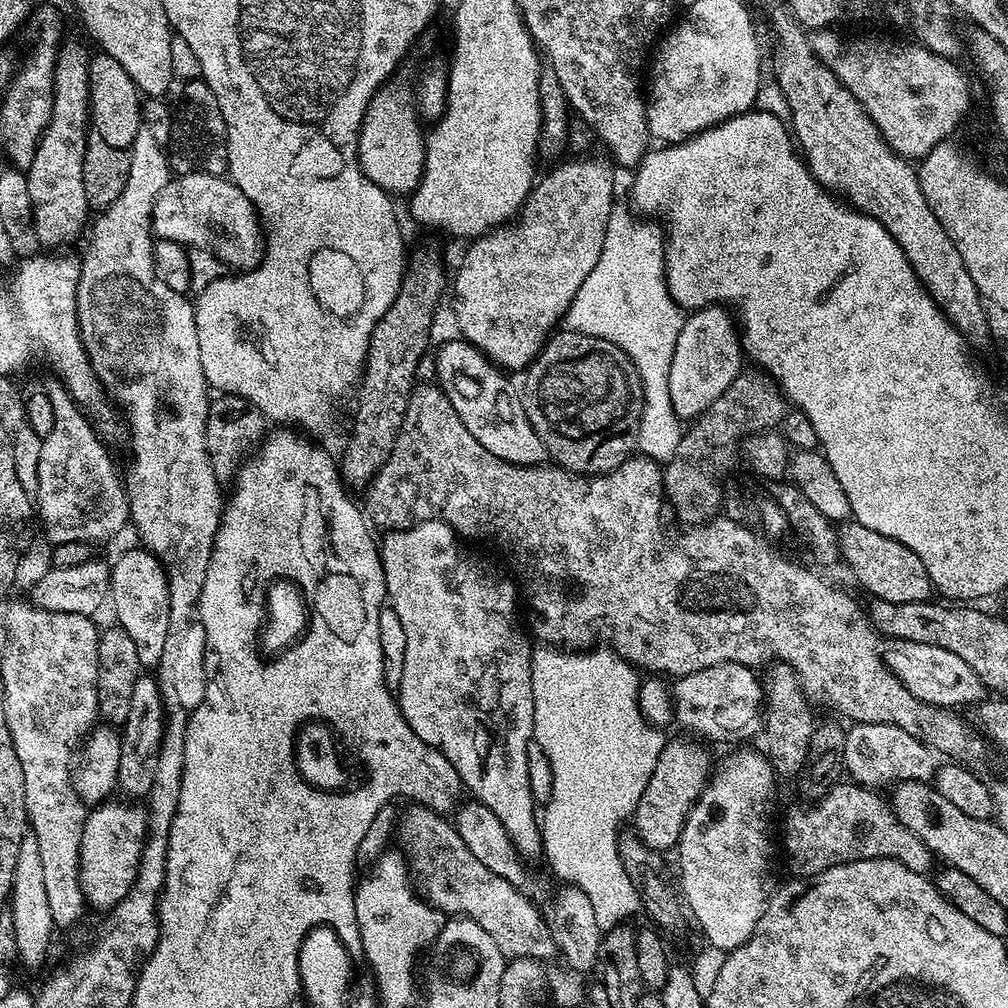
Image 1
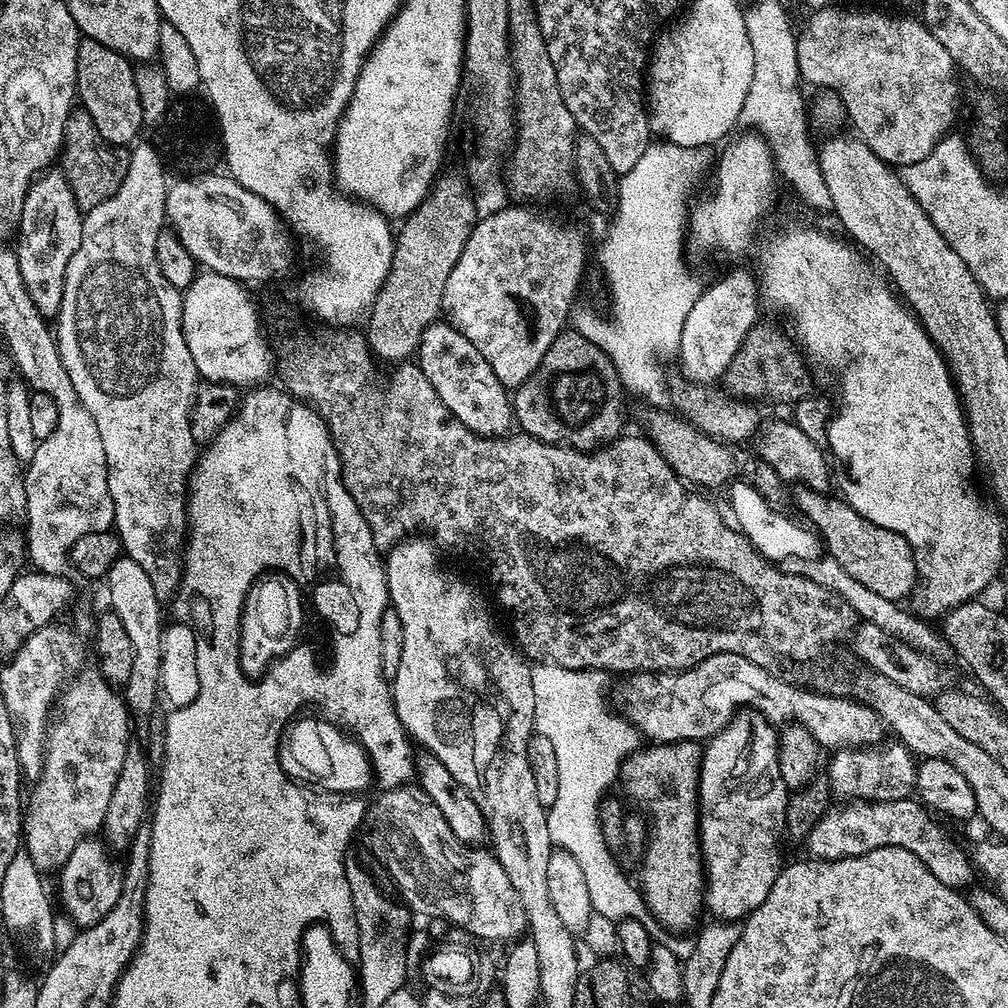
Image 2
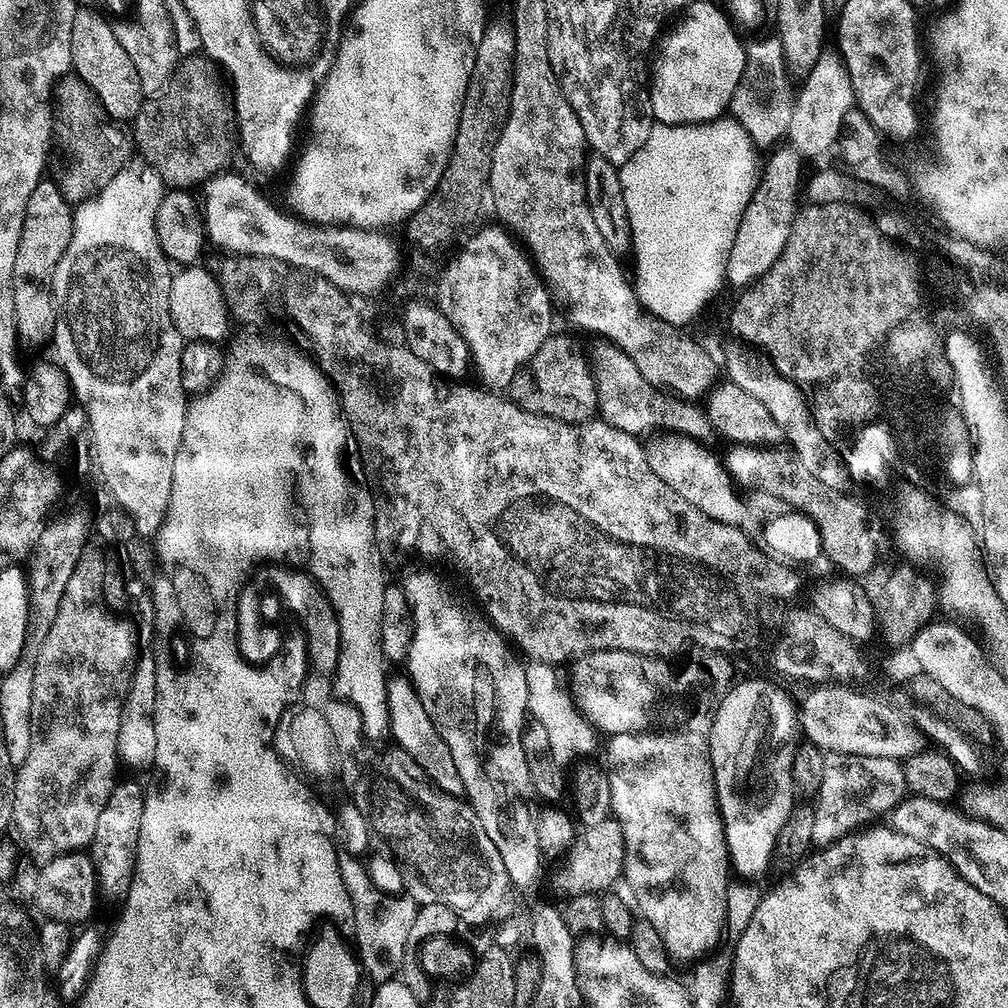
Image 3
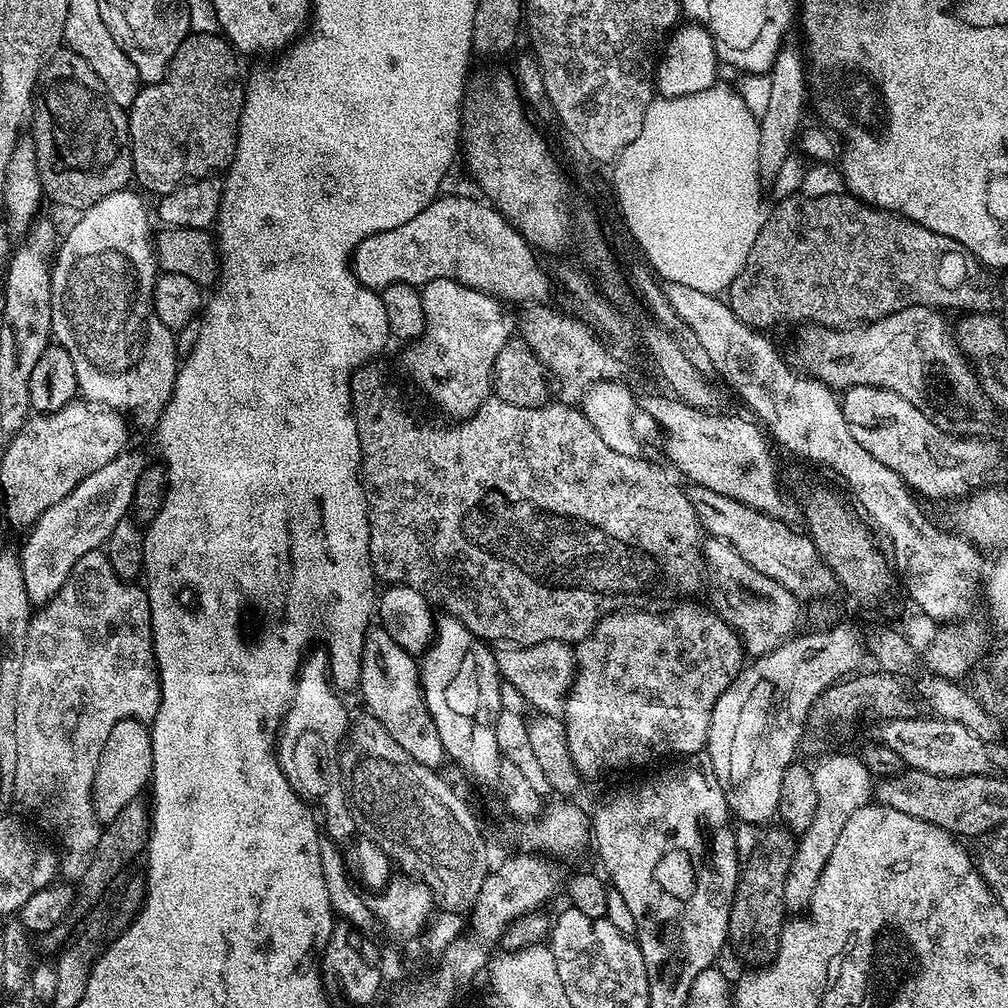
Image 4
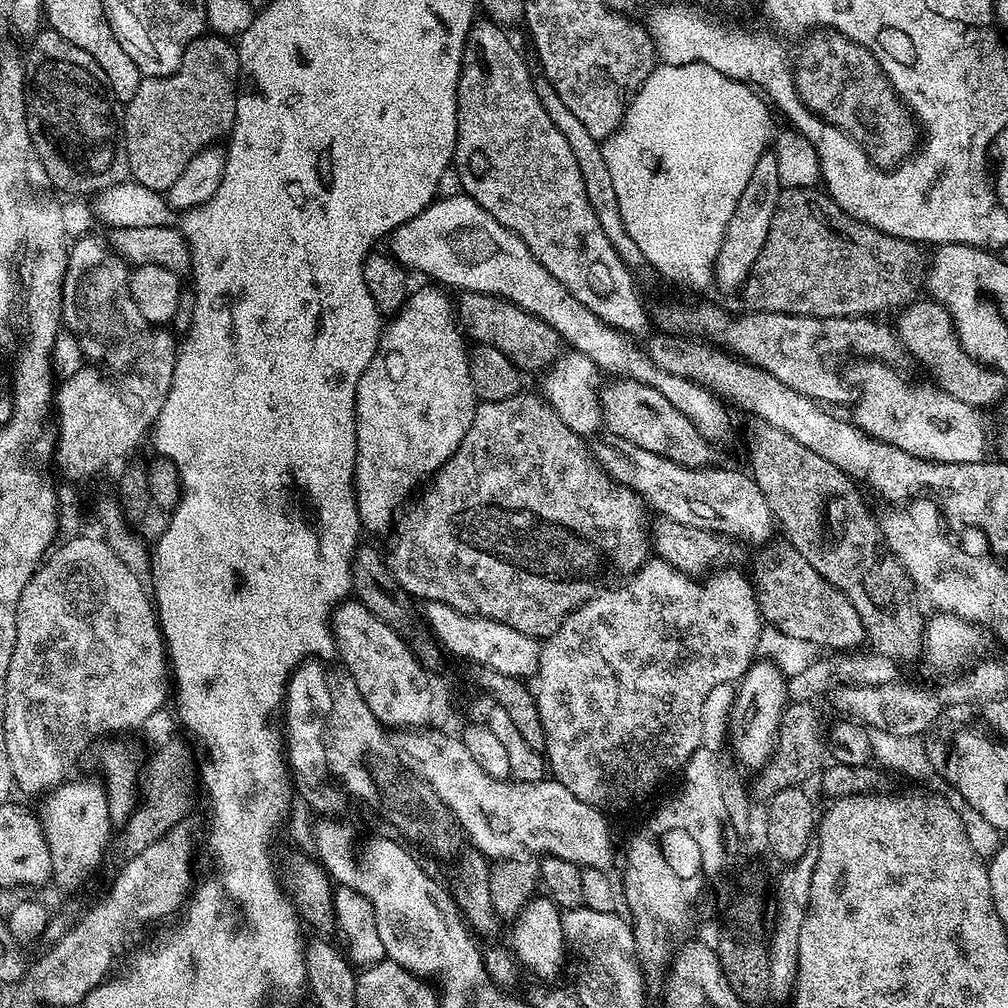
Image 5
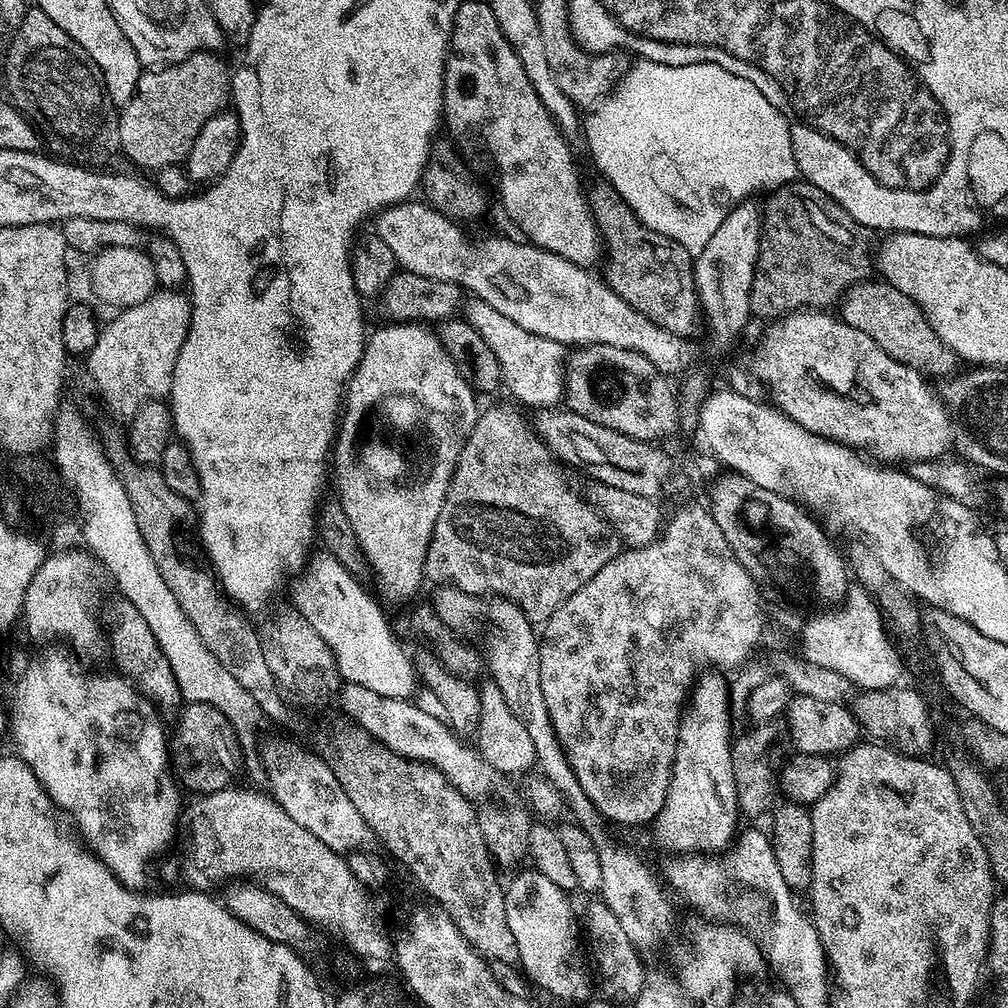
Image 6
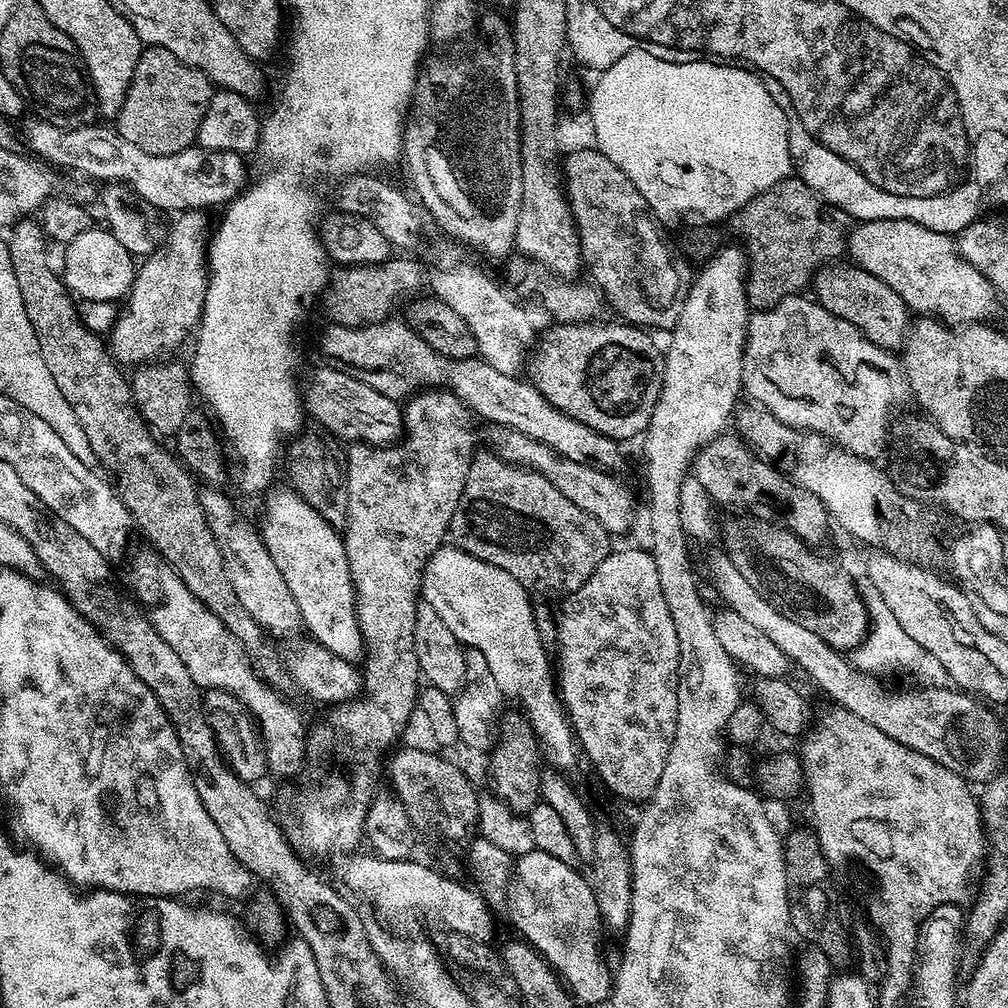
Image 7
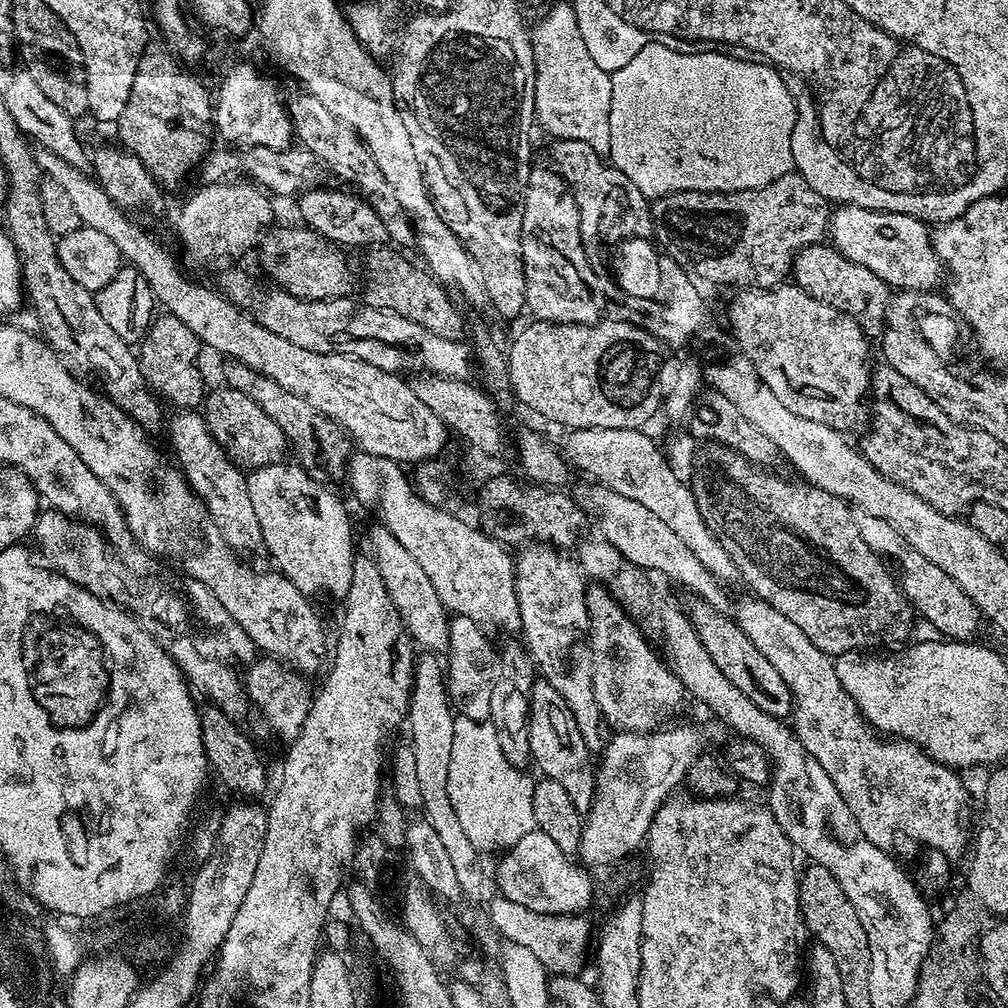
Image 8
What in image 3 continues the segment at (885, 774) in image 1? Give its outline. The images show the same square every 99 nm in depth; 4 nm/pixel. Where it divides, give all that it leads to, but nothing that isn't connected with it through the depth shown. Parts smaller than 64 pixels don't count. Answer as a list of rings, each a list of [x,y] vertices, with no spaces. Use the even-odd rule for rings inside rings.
[[[825,752],[822,762],[822,786],[818,786],[818,794],[814,798],[812,808],[813,845],[823,850],[829,844],[837,844],[849,832],[879,821],[876,820],[879,816],[887,817],[906,796],[901,765],[901,761],[890,758]]]

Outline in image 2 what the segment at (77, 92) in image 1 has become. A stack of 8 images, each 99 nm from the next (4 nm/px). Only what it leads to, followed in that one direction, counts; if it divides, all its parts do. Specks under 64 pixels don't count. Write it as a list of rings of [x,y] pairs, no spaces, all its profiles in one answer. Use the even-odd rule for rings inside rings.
[[[55,167],[41,171],[29,186],[22,206],[20,225],[14,236],[14,251],[24,289],[26,294],[30,294],[30,302],[34,302],[38,311],[46,318],[60,315],[66,266],[70,258],[74,258],[74,250],[78,250],[82,242],[85,217],[75,201],[70,182],[64,177],[63,171]]]

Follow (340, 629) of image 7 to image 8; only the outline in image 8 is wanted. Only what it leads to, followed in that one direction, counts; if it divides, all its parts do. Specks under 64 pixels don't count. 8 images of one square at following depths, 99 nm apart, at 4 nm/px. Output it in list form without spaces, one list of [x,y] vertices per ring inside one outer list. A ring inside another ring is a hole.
[[[277,462],[247,473],[250,503],[258,518],[263,547],[268,548],[275,567],[306,597],[329,592],[342,598],[350,590],[352,573],[352,524],[344,504],[319,484],[309,469],[295,462]]]

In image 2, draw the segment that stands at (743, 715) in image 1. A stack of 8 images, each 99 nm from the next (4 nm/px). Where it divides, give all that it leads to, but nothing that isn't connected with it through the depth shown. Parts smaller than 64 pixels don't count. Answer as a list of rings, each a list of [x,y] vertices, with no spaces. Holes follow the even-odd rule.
[[[723,652],[684,672],[634,672],[625,680],[628,681],[620,692],[622,715],[652,742],[707,742],[728,727],[743,704],[757,708],[764,716],[777,716],[780,722],[806,726],[824,750],[876,746],[885,739],[885,721],[884,724],[880,721],[881,713],[873,708],[846,696],[830,696],[807,687],[795,688],[780,674],[750,662],[750,658],[742,658],[742,654]]]

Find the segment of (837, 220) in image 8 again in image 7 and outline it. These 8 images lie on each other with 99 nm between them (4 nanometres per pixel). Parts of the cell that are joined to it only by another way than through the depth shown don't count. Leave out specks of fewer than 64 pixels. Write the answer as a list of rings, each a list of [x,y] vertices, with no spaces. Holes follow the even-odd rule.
[[[865,220],[849,231],[847,253],[855,267],[874,274],[874,278],[882,278],[882,282],[886,282],[886,286],[890,286],[890,290],[894,290],[913,313],[935,316],[949,326],[995,321],[992,319],[1000,308],[1001,297],[995,286],[960,256],[955,239],[947,232],[930,230],[909,220]]]

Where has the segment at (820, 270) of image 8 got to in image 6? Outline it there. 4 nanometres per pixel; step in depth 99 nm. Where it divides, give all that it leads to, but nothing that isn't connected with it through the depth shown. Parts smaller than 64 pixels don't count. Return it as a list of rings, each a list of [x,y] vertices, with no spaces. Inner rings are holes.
[[[869,278],[861,284],[855,284],[850,291],[844,293],[839,308],[839,315],[847,324],[854,326],[854,330],[870,334],[870,338],[874,338],[874,342],[878,342],[878,346],[890,354],[890,358],[916,369],[925,377],[948,378],[957,371],[956,353],[942,342],[942,338],[938,338],[938,334],[934,334],[926,314],[922,314],[922,310],[913,300],[906,298],[902,290],[894,290],[894,286],[885,284],[883,279]]]

